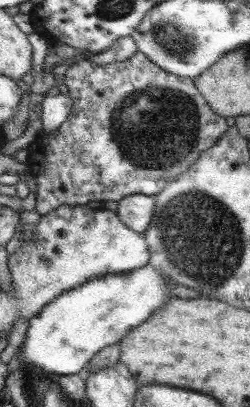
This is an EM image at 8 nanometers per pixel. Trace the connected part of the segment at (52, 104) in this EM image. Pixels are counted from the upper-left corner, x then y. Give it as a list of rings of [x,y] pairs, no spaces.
[[[69,95],[39,98],[41,104],[41,130],[45,134],[58,130],[73,113],[73,99]]]

